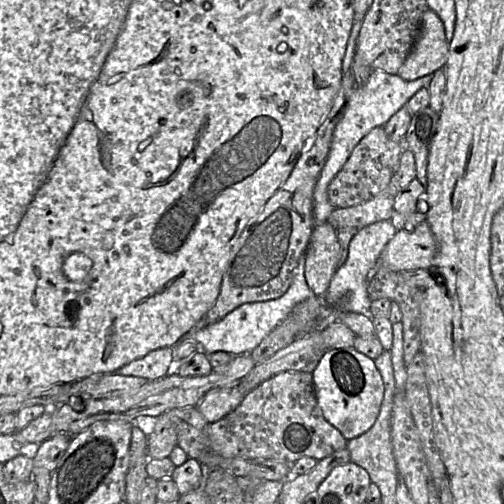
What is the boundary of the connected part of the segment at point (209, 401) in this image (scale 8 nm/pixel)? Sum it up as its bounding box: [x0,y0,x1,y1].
[196,386,246,423]

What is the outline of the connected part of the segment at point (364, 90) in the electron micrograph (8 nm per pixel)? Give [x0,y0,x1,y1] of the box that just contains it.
[313,70,433,224]

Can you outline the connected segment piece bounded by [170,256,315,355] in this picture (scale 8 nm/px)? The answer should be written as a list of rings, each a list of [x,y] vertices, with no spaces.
[[[302,256],[299,259],[297,267],[293,271],[291,285],[283,296],[268,301],[244,303],[214,324],[195,327],[184,334],[170,347],[172,347],[175,352],[181,343],[187,339],[194,338],[201,345],[206,354],[216,351],[225,351],[232,355],[249,354],[290,315],[297,304],[315,296],[314,292],[306,283],[304,270],[305,256]]]

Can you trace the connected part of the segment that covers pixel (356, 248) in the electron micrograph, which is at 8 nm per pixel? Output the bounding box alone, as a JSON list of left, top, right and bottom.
[322,219,397,316]

